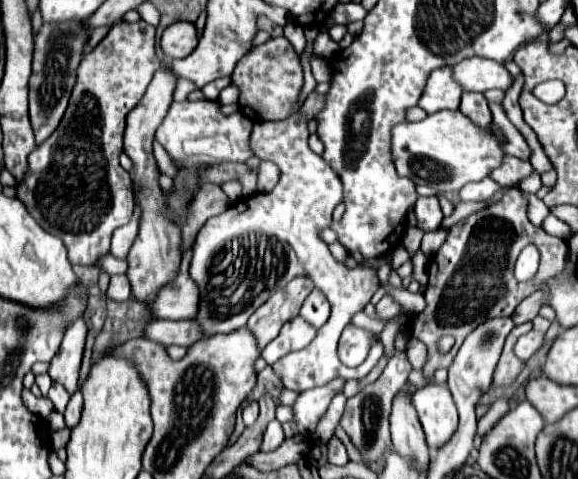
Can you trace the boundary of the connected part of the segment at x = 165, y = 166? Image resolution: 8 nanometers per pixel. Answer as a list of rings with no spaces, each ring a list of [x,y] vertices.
[[[164,153],[164,155],[158,155],[158,167],[160,167],[160,171],[162,171],[164,175],[168,175],[168,177],[172,177],[172,179],[174,179],[176,173],[178,173],[166,153]]]

